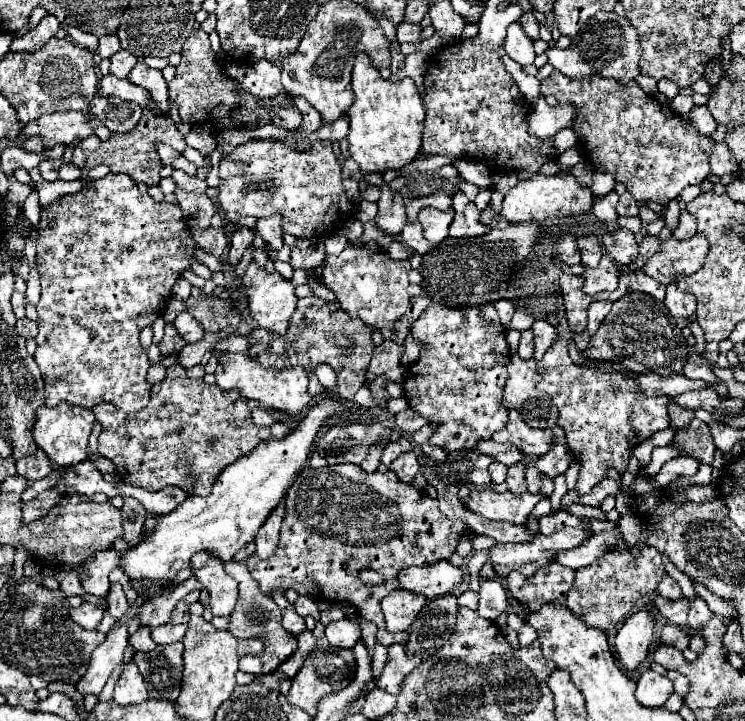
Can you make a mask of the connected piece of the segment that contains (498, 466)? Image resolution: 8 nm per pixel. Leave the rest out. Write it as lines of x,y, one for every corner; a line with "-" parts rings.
493,462
489,466
489,474
491,474
491,484
501,484
507,478
507,466
503,466
501,462

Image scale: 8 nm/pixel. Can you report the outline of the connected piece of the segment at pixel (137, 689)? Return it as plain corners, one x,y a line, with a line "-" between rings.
135,662
125,664
125,670
115,684
113,700
117,704
139,704
147,698
149,698
149,694
147,694
147,688
145,688
145,682
143,682
143,676
141,676
137,664

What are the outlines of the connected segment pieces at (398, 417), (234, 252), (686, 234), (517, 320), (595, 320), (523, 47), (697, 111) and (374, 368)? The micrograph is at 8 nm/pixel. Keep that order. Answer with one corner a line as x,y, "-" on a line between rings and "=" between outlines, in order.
407,408
407,410
399,412
399,414
395,414
395,424
397,424
397,430
411,434
411,432
419,430
421,426
425,426
427,420
423,420
419,414
415,414
413,410
=
239,228
233,238
231,238
231,248
229,248
229,264
237,266
245,254
247,248
253,246
253,232
249,228
=
683,210
681,212
681,222
679,222
679,230
675,230
673,232
673,236
675,238
683,238
683,240
687,240
687,238
693,238
695,234
697,234
697,220
695,220
695,216
693,214
689,214
687,210
=
517,310
517,312
513,314
513,318
511,318
511,326
513,326
513,328
517,328
517,330
521,330
521,332
523,332
523,330
527,330
527,328
531,328
531,324
533,324
533,322
535,322
535,320
533,320
531,316
527,316
527,314
519,312
519,310
=
597,300
597,302
589,304
589,322
587,322
589,334
595,334
595,330
603,322
603,318
609,314
609,310
611,310
611,302
607,302
607,300
=
513,22
507,30
507,40
505,40
505,52
509,58
519,62
521,66
533,64
535,60
535,50
533,50
533,40
521,30
519,22
=
695,106
691,110
689,118
695,124
695,128
699,130
699,134
703,134
703,136
711,136
715,132
715,128
717,128
717,122
713,120
713,116
711,116
707,106
=
385,340
381,346
375,346
371,364
367,368
367,382
375,380
377,376
387,376
393,382
403,382
405,368
399,362
401,354
403,354
403,346
391,340

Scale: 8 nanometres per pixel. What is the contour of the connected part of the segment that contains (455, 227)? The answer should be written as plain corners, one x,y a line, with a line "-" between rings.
463,192
455,194
453,210
455,210
455,220
449,230
451,238
477,238
491,230
489,226
481,224
477,206
473,202
469,202

